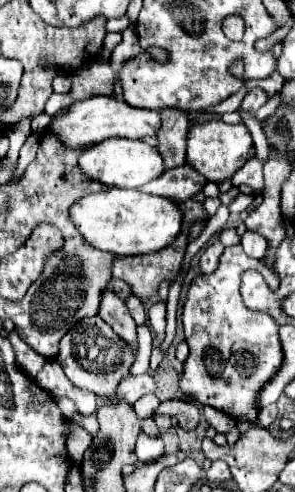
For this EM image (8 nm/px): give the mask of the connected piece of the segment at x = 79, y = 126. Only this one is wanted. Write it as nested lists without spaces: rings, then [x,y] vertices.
[[[97,95],[87,101],[75,101],[65,117],[51,121],[49,129],[55,131],[65,145],[79,147],[85,143],[101,143],[111,137],[143,139],[147,135],[157,135],[157,131],[161,129],[161,115],[157,111],[129,107],[125,101],[119,101],[109,95]]]

